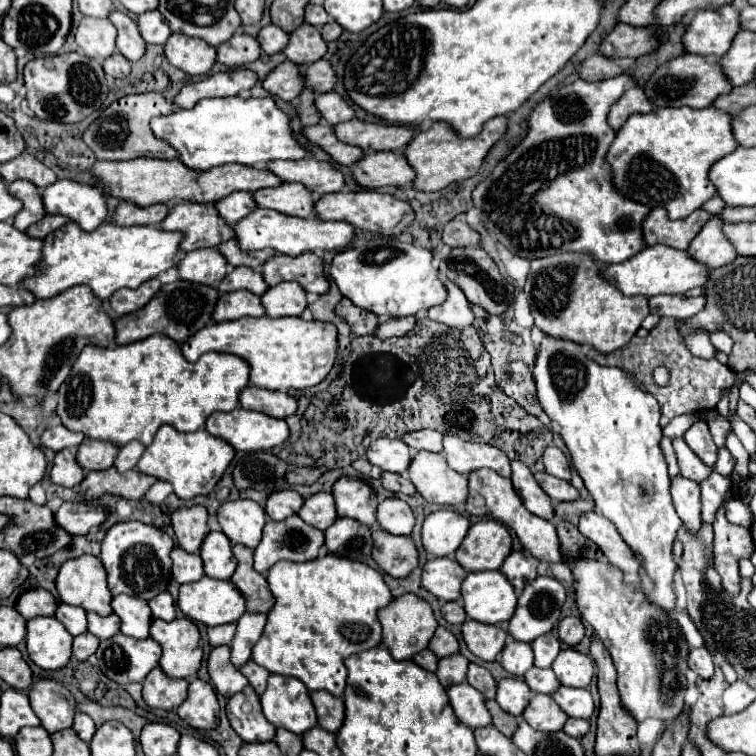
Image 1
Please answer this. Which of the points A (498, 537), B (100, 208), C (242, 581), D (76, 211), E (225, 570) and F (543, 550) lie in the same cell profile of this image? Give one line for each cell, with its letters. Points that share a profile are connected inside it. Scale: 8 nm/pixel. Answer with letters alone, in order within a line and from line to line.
A
B D
C
E
F

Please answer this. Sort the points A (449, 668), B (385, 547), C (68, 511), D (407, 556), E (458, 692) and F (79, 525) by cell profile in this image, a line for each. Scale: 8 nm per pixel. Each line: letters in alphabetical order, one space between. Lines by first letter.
A
B D
C F
E

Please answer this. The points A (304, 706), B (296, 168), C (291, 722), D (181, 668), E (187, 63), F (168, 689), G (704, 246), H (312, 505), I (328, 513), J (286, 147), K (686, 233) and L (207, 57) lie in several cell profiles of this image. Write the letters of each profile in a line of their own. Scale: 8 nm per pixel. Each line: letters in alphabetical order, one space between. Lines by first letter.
A C
B
D
E L
F
G
H I
J
K

